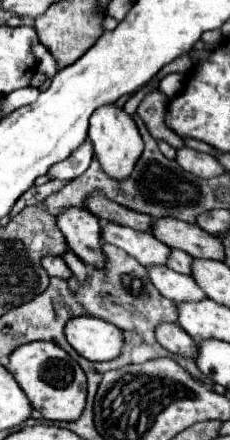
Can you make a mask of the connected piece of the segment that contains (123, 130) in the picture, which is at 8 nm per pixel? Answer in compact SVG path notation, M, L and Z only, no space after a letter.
M104 104L92 114L90 140L94 144L94 152L96 152L102 168L106 170L108 176L112 176L116 180L124 180L124 176L130 176L130 172L144 148L144 142L142 142L142 136L138 132L134 118L122 106L116 106L116 104Z

